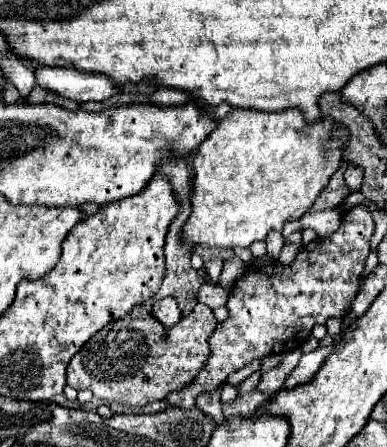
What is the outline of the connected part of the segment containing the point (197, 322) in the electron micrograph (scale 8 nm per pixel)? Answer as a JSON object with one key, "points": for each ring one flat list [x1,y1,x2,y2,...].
{"points":[[198,303,193,311,184,319,180,319,174,327,160,325,144,305,136,305,124,319,108,323,100,329,70,361,68,365,68,385,74,389,90,389,104,403,122,403,126,407,144,407,152,401,166,399,168,393,182,389,182,385,194,381,194,377,204,369,210,357,208,339,214,333,218,321,214,311,202,303]]}

